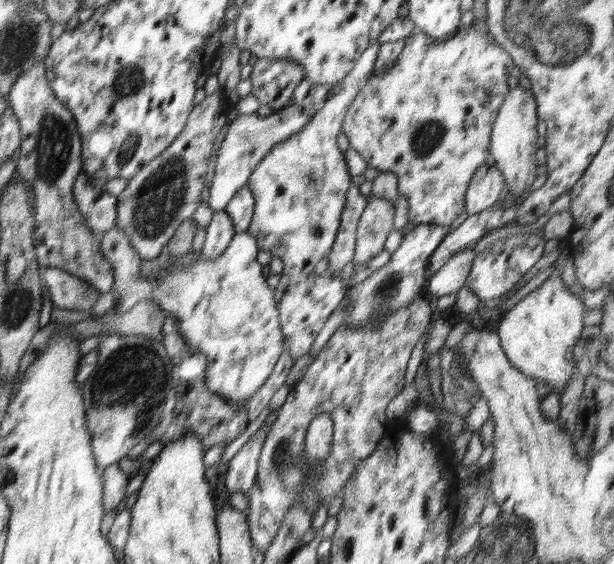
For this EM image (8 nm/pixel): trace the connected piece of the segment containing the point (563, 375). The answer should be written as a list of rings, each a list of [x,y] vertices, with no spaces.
[[[560,277],[547,279],[512,309],[499,314],[497,334],[507,360],[524,375],[550,384],[556,392],[563,392],[577,372],[572,349],[584,328],[585,310],[580,297],[574,295]]]

